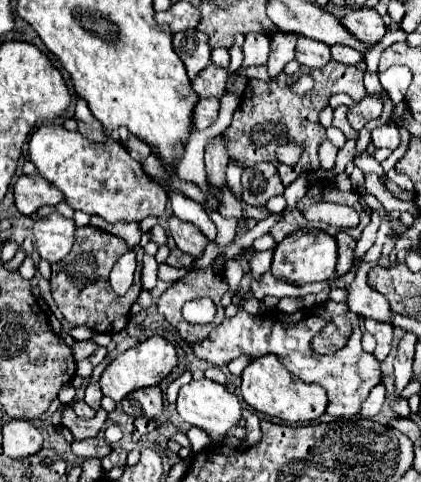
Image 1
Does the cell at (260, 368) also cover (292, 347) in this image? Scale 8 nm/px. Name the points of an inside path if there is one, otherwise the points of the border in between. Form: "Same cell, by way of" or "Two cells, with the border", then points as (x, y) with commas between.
Two cells, with the border (252, 360), (271, 354), (277, 357), (293, 375), (302, 379), (305, 383), (321, 385), (328, 395), (328, 410), (326, 410), (325, 415)

